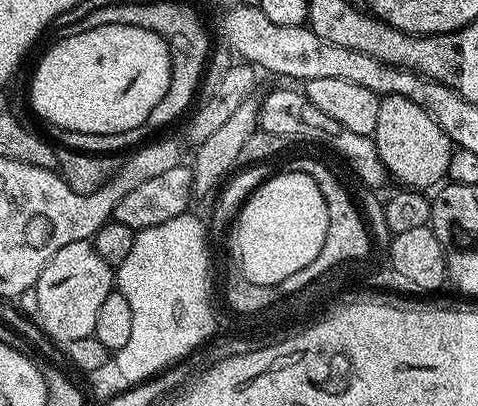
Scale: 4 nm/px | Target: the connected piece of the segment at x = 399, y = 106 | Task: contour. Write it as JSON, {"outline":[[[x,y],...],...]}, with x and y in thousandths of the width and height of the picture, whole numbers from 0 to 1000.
{"outline":[[[835,234],[799,241],[780,355],[793,367],[793,387],[808,424],[839,448],[833,453],[856,466],[900,466],[897,461],[906,458],[912,463],[937,433],[944,377],[952,367],[935,328],[927,328],[927,318],[885,266]]]}

